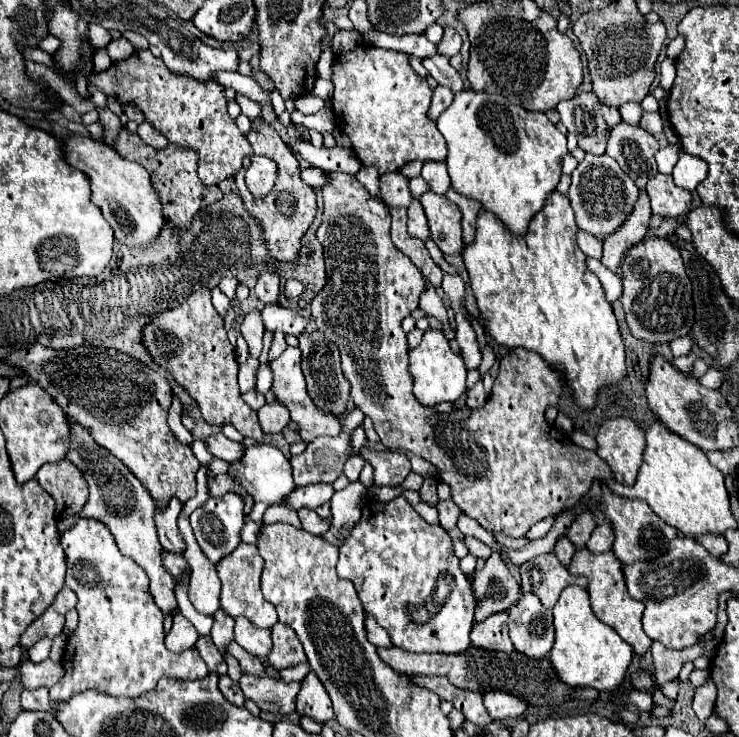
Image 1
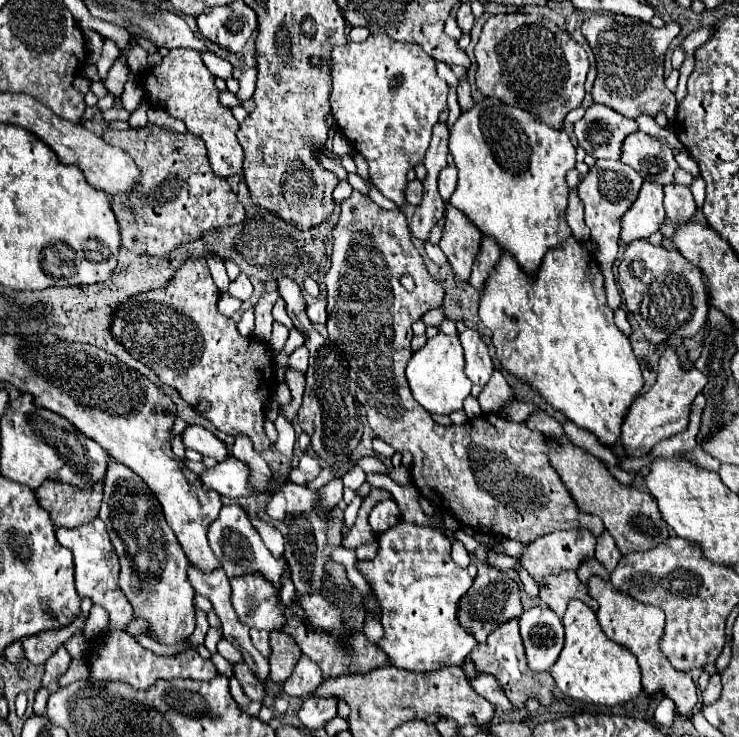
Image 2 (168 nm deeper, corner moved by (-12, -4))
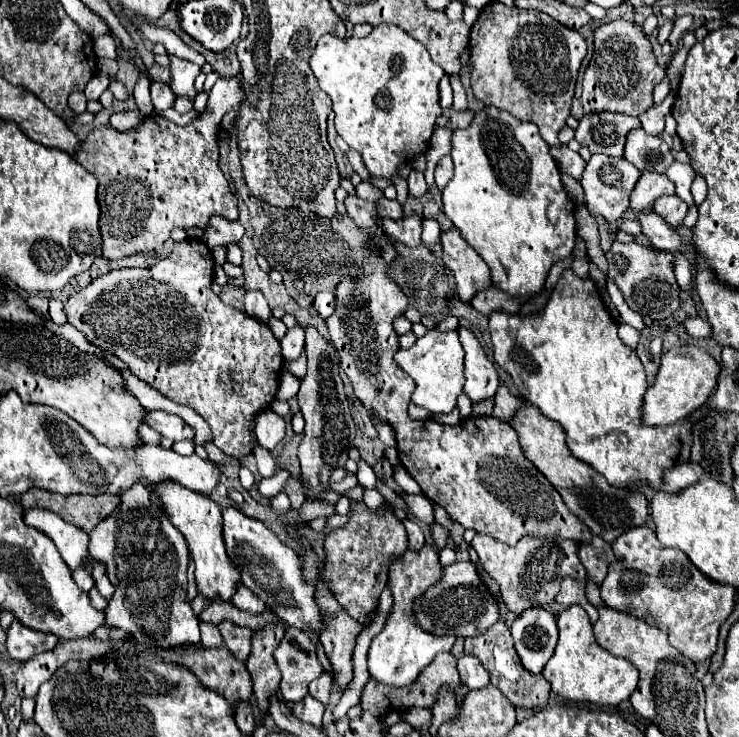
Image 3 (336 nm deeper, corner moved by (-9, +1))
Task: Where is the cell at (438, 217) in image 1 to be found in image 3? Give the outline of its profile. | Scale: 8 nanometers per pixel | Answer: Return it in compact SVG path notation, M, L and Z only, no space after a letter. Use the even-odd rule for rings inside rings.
M457 229L441 233L443 245L443 261L453 271L457 281L457 293L463 303L471 303L471 299L485 291L491 285L489 267L485 261L471 251L471 247L461 239Z

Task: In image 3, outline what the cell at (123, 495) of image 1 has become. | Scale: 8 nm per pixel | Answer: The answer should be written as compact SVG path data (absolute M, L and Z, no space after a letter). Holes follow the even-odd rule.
M131 487L129 491L121 493L121 505L109 519L103 519L91 533L89 533L89 553L107 567L107 577L115 585L115 593L105 609L105 621L113 629L125 629L131 633L139 643L159 647L159 649L173 649L179 645L197 645L201 641L199 635L199 621L197 615L191 611L187 599L187 557L189 549L185 537L171 525L167 515L151 503L147 487Z

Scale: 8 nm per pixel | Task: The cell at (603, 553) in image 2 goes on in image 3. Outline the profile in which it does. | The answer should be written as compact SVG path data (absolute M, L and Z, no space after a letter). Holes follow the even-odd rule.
M593 537L591 543L579 545L579 559L587 571L587 579L595 581L597 585L603 583L607 575L607 567L613 561L611 545L605 543L601 537Z

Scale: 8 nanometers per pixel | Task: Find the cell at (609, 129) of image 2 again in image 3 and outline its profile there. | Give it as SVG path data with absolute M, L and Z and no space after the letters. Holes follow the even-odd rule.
M623 113L589 115L579 121L575 139L591 153L623 157L625 137L635 127L639 127L639 119L631 115L623 115Z

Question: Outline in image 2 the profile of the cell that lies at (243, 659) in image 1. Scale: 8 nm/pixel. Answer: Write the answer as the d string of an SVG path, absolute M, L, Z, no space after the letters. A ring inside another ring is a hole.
M220 640L218 642L218 652L224 656L224 658L228 658L230 662L234 662L234 664L238 664L238 662L244 662L244 658L242 658L242 654L240 654L240 650L236 648L236 646L232 646L228 640Z

